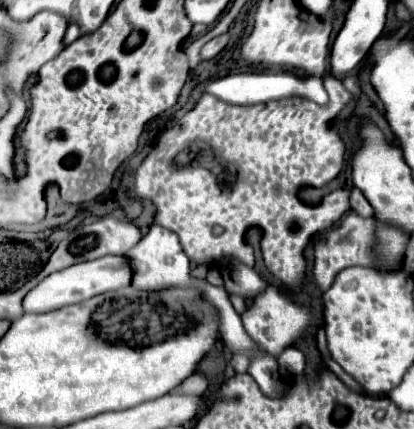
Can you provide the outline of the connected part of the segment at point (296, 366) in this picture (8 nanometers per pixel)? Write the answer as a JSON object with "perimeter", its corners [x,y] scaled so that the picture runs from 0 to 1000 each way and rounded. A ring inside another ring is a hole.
{"perimeter":[[[710,807],[686,816],[686,825],[676,825],[671,834],[671,848],[696,858],[705,872],[734,872],[734,858],[739,858],[739,839],[734,839],[734,825],[725,816],[715,816]]]}

